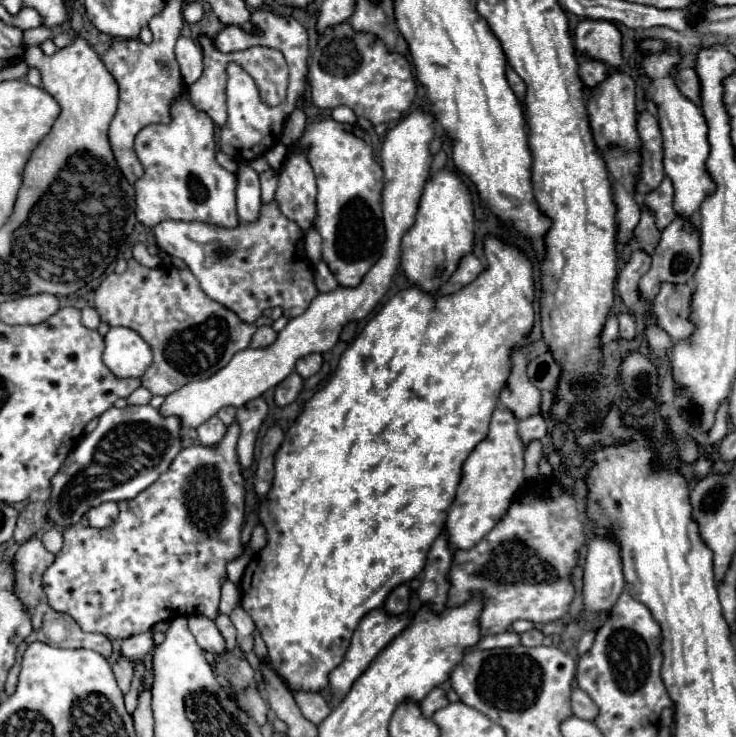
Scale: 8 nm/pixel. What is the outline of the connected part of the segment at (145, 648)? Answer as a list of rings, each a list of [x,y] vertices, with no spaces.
[[[151,631],[147,633],[141,633],[141,635],[135,635],[135,637],[129,637],[123,641],[123,657],[127,657],[129,661],[139,661],[145,665],[145,653],[153,653],[155,645],[153,645],[153,639],[151,639]]]

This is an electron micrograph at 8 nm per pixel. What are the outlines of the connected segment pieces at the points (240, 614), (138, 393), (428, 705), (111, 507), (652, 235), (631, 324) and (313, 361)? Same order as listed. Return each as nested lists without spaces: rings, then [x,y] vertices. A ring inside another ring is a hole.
[[[239,599],[239,603],[237,603],[237,607],[229,613],[229,617],[231,617],[231,621],[233,621],[235,629],[237,629],[237,643],[239,643],[239,647],[241,647],[243,651],[251,651],[251,649],[253,649],[253,637],[251,637],[251,633],[253,633],[253,629],[255,629],[255,623],[253,623],[253,619],[245,613],[245,609],[243,609],[243,605],[241,605],[241,599]]]
[[[139,387],[139,389],[135,389],[135,391],[127,397],[127,403],[129,403],[129,405],[145,405],[145,403],[149,403],[149,399],[151,399],[151,393],[149,393],[145,387]]]
[[[435,687],[435,689],[421,701],[421,711],[423,711],[427,717],[431,717],[437,709],[445,707],[447,703],[449,703],[449,701],[447,701],[445,691],[443,691],[441,687]]]
[[[107,501],[107,503],[101,503],[101,505],[93,507],[93,509],[89,509],[87,519],[89,519],[89,525],[91,525],[91,527],[103,529],[103,527],[107,527],[107,525],[117,517],[117,513],[119,513],[117,503]]]
[[[641,209],[641,221],[635,227],[635,241],[641,249],[645,249],[647,253],[653,253],[655,245],[659,243],[659,235],[661,231],[655,227],[655,219],[653,213],[647,209]]]
[[[619,313],[619,335],[623,339],[635,337],[635,317],[631,313]]]
[[[311,353],[311,355],[307,355],[307,357],[303,357],[303,359],[297,361],[295,371],[297,371],[303,379],[309,379],[309,377],[313,377],[313,375],[321,369],[321,363],[323,363],[321,355],[319,355],[319,353]]]

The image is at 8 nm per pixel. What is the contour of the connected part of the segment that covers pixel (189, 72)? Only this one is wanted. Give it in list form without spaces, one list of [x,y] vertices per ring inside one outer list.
[[[179,37],[175,45],[175,55],[181,67],[185,85],[195,83],[203,73],[203,51],[191,37]]]

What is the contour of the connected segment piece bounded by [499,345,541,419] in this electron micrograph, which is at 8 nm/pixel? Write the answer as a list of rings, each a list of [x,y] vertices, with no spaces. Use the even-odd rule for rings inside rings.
[[[525,345],[513,347],[511,353],[511,373],[507,379],[507,385],[503,387],[499,395],[501,405],[511,409],[515,417],[523,419],[539,411],[541,403],[541,391],[531,383],[527,375],[527,349]]]

